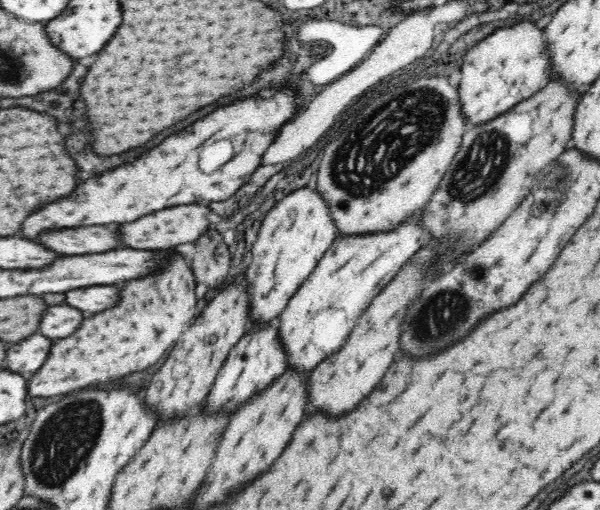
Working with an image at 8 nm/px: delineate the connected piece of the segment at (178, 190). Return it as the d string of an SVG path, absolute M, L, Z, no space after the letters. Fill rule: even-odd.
M292 86L276 87L274 91L272 99L256 95L224 105L192 123L188 131L166 137L158 147L138 157L132 167L116 167L80 183L68 197L30 215L22 225L24 235L34 239L48 229L126 223L174 205L227 200L250 181L252 173L261 166L266 149L298 111L296 90Z

